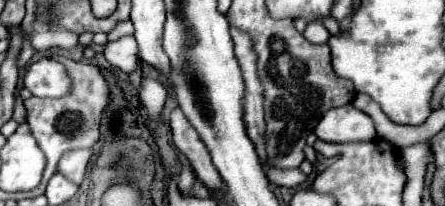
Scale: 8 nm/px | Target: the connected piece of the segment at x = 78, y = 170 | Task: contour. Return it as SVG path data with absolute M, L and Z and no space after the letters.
M92 148L70 150L68 154L64 154L64 156L60 158L60 162L58 162L58 172L64 174L66 178L72 178L72 182L76 182L76 184L82 184L92 154L94 154Z

